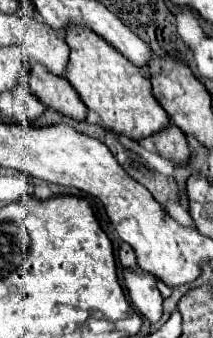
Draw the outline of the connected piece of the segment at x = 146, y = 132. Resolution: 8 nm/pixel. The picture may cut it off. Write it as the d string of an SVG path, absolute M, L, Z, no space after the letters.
M69 22L69 26L65 26L65 32L65 40L71 48L65 78L79 92L85 106L101 116L109 130L119 136L141 140L155 134L157 130L163 130L169 124L167 112L151 94L149 78L135 64L131 64L121 52L113 50L107 40L103 40L99 34L93 34L93 30L83 24L79 26Z

